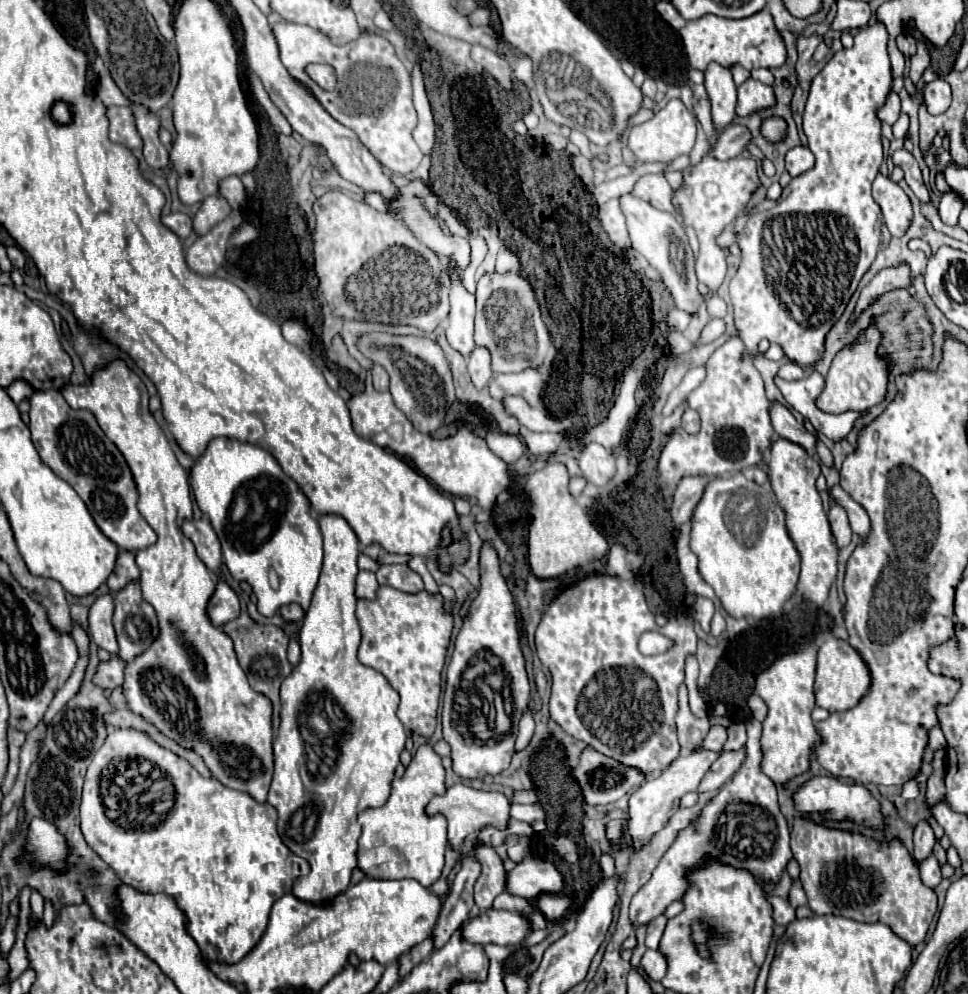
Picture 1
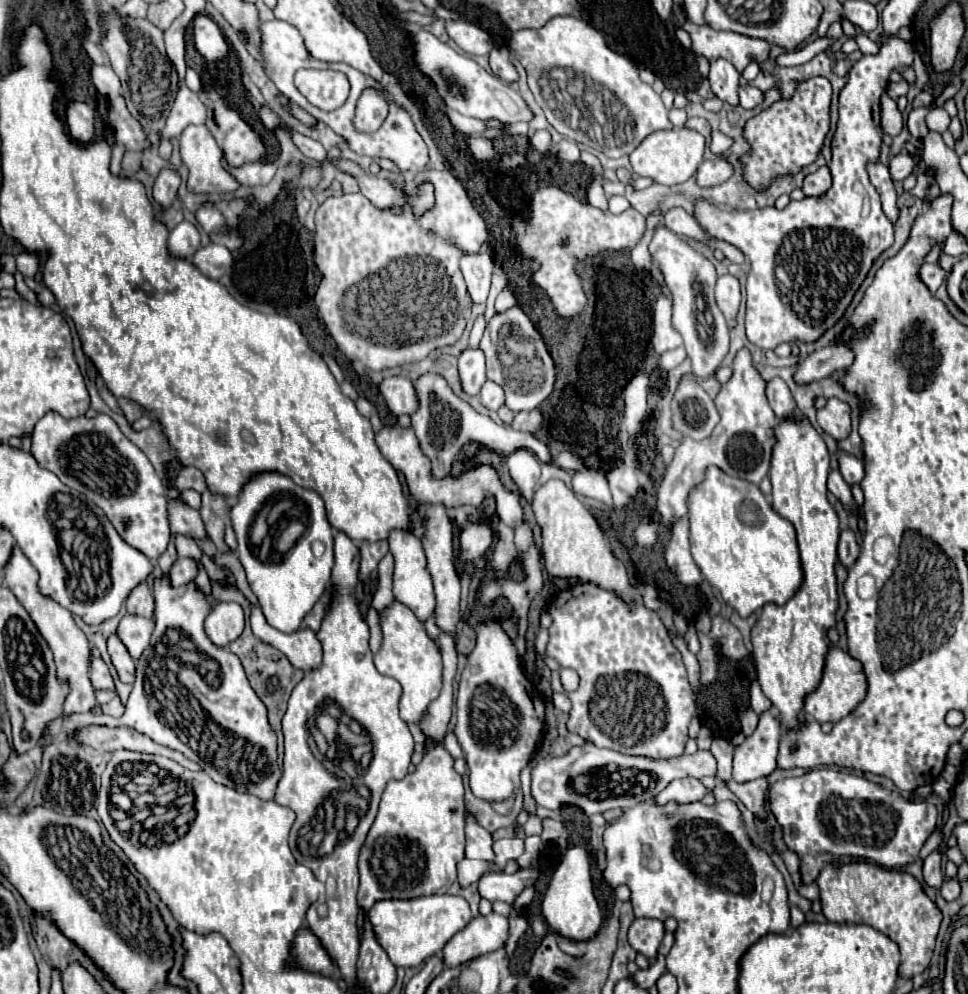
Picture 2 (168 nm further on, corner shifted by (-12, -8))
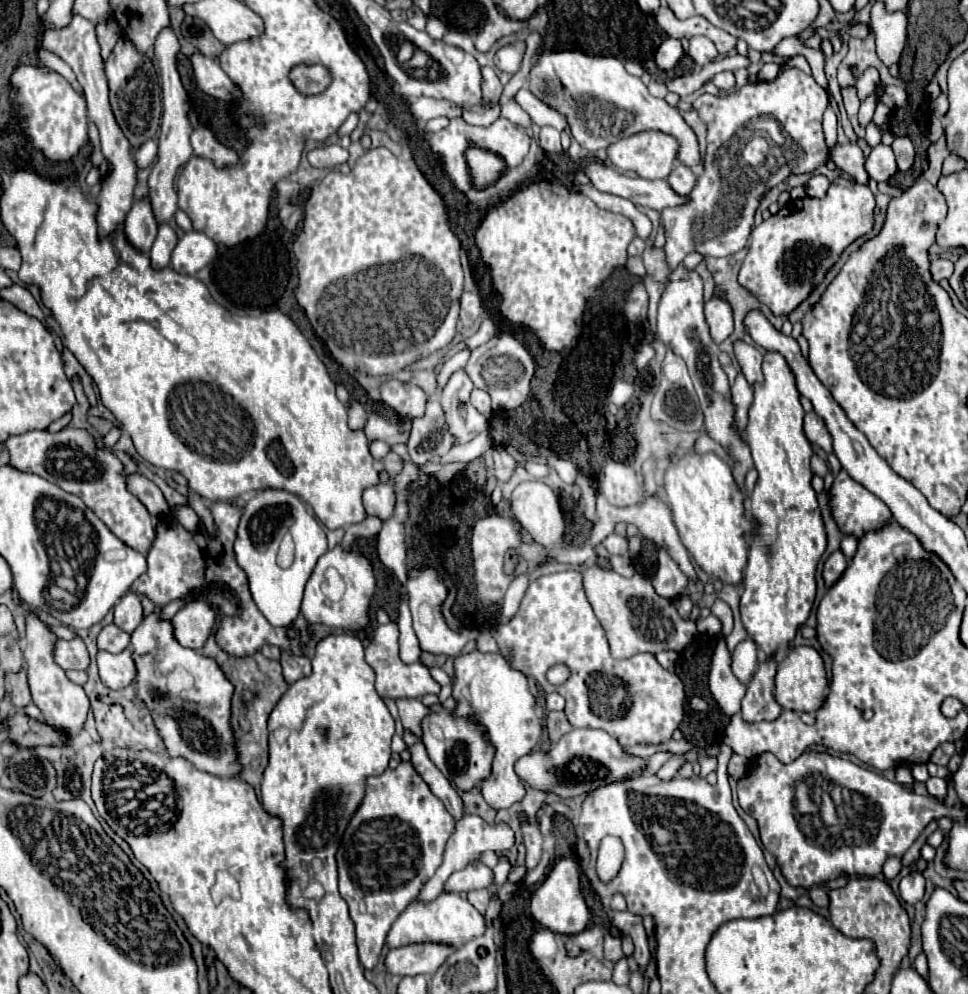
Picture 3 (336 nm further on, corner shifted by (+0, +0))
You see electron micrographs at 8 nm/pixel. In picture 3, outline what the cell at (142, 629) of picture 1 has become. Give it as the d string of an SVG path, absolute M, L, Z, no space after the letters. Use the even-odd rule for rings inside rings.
M108 625L102 629L102 633L98 635L98 649L102 651L110 651L110 653L120 653L122 649L126 649L130 643L130 635L122 633L122 629L118 629L116 625Z

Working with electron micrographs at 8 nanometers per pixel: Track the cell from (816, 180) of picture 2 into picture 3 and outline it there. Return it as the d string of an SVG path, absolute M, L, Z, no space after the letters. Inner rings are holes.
M814 175L808 183L806 183L806 189L808 189L808 195L810 197L826 197L826 191L830 187L830 181L824 177L824 175Z

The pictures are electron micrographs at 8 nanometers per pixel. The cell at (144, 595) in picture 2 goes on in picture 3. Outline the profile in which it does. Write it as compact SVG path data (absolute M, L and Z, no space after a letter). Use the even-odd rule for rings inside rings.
M126 593L114 607L114 625L132 635L140 623L142 623L140 599L134 597L134 593Z

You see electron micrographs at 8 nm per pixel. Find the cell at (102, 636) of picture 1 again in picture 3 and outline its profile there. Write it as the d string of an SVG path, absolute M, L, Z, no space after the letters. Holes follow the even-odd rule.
M124 649L122 653L116 655L98 651L98 671L102 683L114 691L132 685L136 679L136 665L132 659L132 651Z

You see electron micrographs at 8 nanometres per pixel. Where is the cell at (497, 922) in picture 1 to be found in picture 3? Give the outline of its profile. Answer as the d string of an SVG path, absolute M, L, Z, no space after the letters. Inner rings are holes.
M420 943L406 945L398 949L390 949L384 965L390 975L434 975L436 969L444 963L444 959L454 949L436 943Z

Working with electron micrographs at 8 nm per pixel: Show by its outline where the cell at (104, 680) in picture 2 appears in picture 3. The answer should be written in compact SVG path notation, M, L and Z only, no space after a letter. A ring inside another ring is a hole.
M74 637L70 641L58 639L54 643L52 655L54 655L56 665L62 669L86 669L86 665L90 663L88 651L86 651L80 637Z

